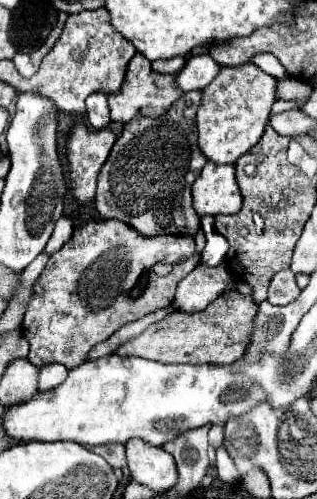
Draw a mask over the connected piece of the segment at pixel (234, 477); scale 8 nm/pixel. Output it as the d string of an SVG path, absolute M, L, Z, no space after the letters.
M225 447L217 449L217 465L215 465L215 469L217 469L217 475L219 475L219 479L223 483L237 483L239 481L239 471L237 471L237 467L235 467L235 463L229 457Z

